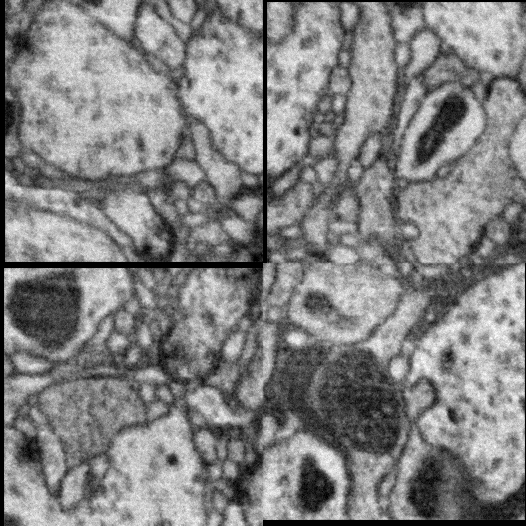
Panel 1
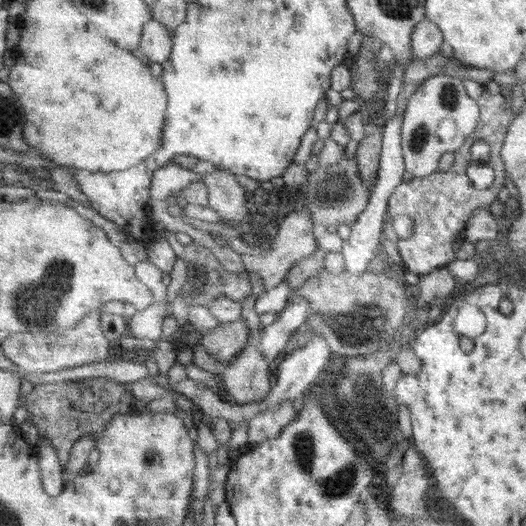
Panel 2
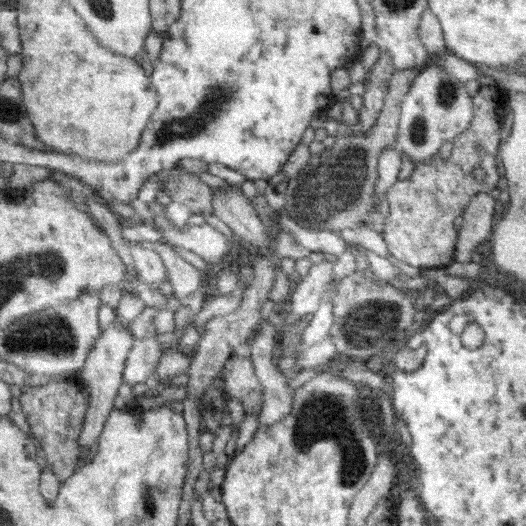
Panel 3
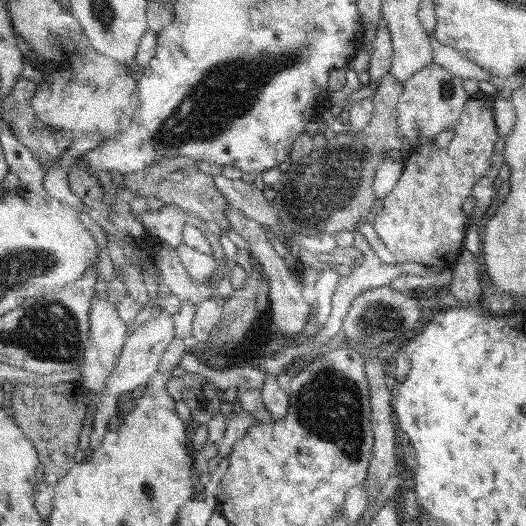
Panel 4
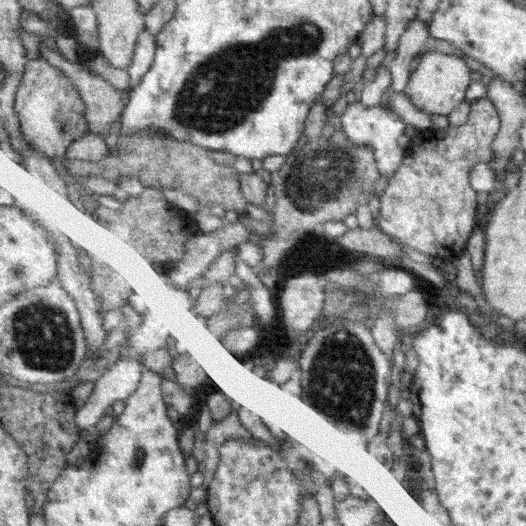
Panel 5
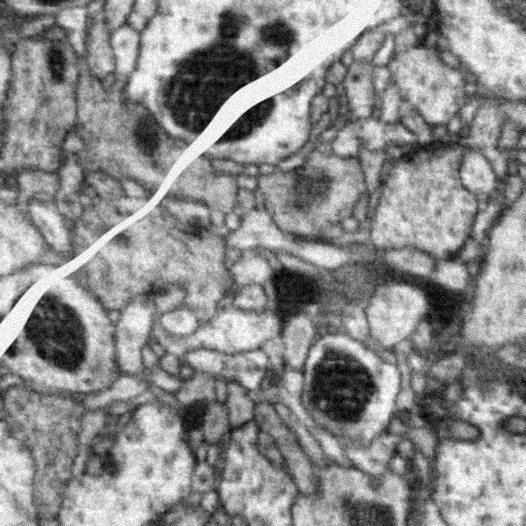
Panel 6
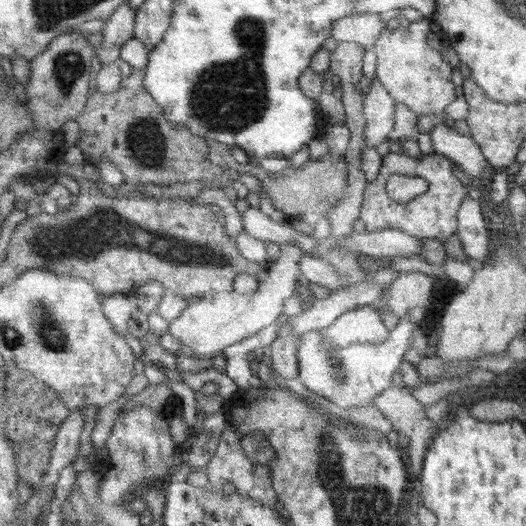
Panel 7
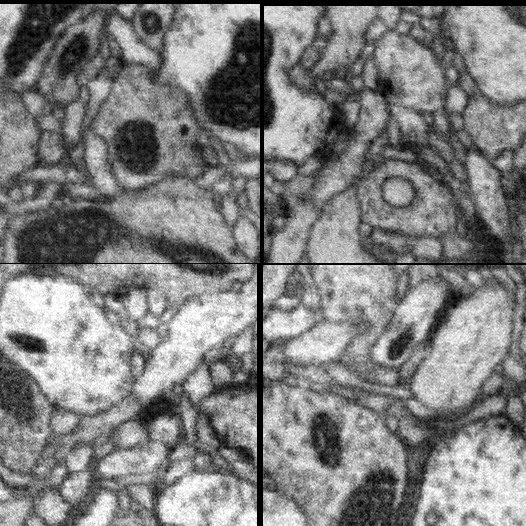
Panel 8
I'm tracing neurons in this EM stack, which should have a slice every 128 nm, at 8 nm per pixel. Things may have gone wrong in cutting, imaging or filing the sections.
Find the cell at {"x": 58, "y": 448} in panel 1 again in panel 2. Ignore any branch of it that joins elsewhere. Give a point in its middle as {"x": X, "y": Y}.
{"x": 52, "y": 470}

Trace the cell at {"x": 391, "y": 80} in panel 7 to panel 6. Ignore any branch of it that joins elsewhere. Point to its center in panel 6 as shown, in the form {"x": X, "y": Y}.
{"x": 438, "y": 91}

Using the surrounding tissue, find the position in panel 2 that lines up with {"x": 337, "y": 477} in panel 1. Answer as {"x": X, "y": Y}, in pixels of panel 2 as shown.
{"x": 338, "y": 484}

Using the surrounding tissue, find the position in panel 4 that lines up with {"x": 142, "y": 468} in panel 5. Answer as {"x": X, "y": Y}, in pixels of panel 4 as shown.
{"x": 147, "y": 462}

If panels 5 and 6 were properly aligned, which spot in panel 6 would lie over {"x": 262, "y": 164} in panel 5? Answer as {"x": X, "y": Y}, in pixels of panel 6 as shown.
{"x": 258, "y": 176}

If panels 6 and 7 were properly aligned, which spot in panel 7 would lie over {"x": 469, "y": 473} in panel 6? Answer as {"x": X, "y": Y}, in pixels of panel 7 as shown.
{"x": 456, "y": 460}

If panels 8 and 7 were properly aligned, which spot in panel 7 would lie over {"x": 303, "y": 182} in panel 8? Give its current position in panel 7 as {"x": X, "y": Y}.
{"x": 302, "y": 177}

